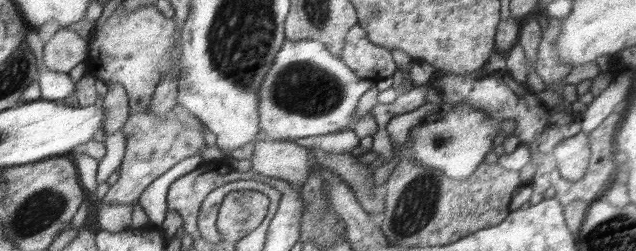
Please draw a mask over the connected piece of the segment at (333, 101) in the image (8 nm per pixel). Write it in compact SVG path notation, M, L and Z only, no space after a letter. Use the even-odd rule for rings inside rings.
M289 40L285 42L285 46L281 48L281 52L277 54L277 60L269 72L269 76L265 78L261 90L259 90L259 98L261 98L261 132L275 142L299 142L305 138L315 138L315 136L327 136L327 134L335 134L341 130L347 130L351 126L351 122L355 120L355 112L361 104L361 98L365 96L365 92L369 88L375 88L375 80L367 80L361 78L353 68L349 68L349 64L345 64L345 60L341 56L335 56L327 44L323 44L321 40Z

